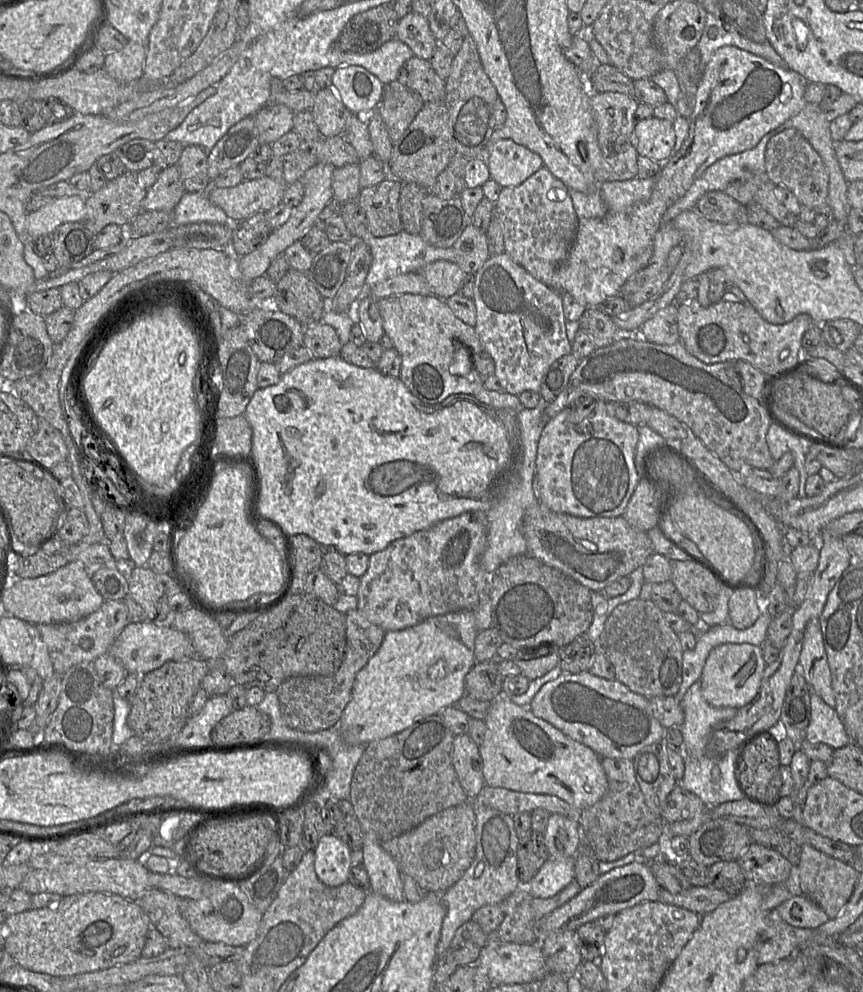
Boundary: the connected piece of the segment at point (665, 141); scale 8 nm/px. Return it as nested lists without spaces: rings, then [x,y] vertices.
[[[655,116],[636,122],[634,146],[639,155],[664,163],[673,154],[675,143],[673,122]]]

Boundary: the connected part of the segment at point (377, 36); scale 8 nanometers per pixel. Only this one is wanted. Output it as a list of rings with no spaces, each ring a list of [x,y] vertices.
[[[386,3],[353,17],[334,42],[341,52],[371,53],[395,38],[400,19],[393,3]]]

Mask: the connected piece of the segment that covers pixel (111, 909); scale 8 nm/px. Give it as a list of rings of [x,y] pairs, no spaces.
[[[96,891],[64,896],[56,905],[3,915],[3,923],[6,928],[4,950],[16,963],[27,970],[53,976],[93,972],[134,961],[141,956],[151,927],[148,916],[136,901]]]

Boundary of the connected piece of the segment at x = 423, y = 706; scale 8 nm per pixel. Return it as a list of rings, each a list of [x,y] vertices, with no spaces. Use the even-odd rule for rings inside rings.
[[[473,610],[456,611],[433,616],[415,626],[403,630],[386,632],[380,648],[358,672],[354,681],[351,699],[339,719],[339,731],[343,740],[349,745],[367,745],[371,742],[399,733],[425,717],[440,714],[440,712],[447,707],[457,706],[458,701],[465,695],[465,677],[476,663],[474,658],[474,647],[477,634],[478,630],[476,628]]]

